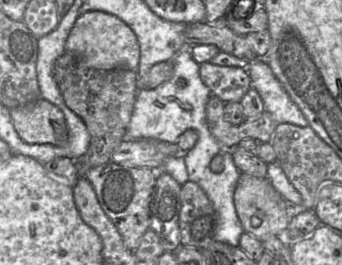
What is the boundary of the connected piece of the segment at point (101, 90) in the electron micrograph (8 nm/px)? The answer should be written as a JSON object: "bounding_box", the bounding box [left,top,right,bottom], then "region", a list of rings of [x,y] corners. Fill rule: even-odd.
{"bounding_box":[53,52,137,177],"region":[[[65,52],[53,65],[53,77],[64,102],[85,123],[90,134],[87,152],[75,160],[78,177],[89,169],[111,161],[114,150],[123,141],[137,96],[137,72],[129,69],[95,70],[84,66],[75,56]]]}

